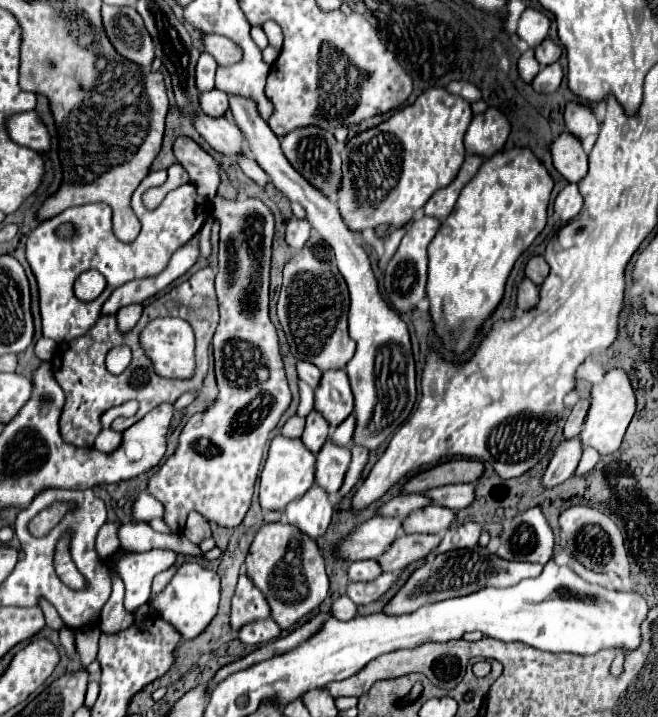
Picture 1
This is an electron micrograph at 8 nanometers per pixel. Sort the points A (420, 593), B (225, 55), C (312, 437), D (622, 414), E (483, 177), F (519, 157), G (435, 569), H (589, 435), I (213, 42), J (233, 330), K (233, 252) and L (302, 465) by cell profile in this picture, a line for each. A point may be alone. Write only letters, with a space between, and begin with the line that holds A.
A G
B I
C
D H
E F
J K
L

